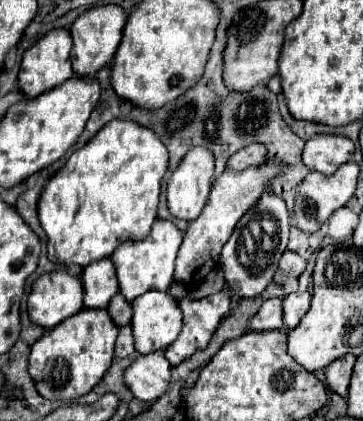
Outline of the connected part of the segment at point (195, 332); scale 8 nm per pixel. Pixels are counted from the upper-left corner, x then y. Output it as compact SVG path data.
M219 291L199 301L191 301L187 297L179 301L179 307L183 311L183 329L177 341L165 351L165 357L171 365L179 365L183 359L207 347L211 335L229 311L227 293L229 291Z

